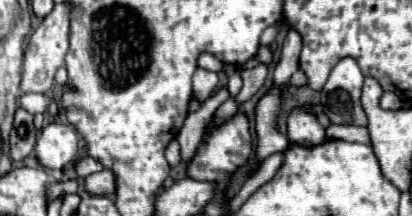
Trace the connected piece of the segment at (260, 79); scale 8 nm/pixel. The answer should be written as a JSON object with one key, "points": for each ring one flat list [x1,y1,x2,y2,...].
{"points":[[260,63,260,65,254,67,254,69,240,69,240,67,236,67,236,73,238,73,238,75,242,77,242,81,244,81,240,93,236,95,236,103,242,105,242,103,246,103,246,101,262,87,262,83,264,83,264,79,266,79,266,75,268,75,268,69,266,69,264,63]]}

